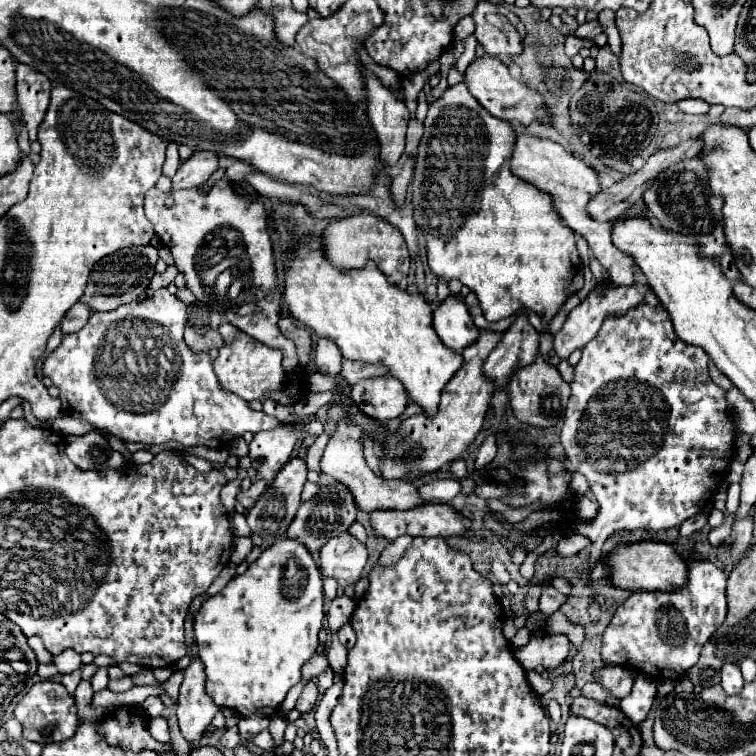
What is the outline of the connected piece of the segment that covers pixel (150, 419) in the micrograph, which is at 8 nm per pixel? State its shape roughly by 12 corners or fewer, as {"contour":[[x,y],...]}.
{"contour":[[167,288],[93,312],[43,374],[125,442],[283,424],[221,390]]}

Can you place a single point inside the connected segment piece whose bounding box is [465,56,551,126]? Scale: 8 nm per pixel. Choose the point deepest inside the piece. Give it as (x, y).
(489, 81)

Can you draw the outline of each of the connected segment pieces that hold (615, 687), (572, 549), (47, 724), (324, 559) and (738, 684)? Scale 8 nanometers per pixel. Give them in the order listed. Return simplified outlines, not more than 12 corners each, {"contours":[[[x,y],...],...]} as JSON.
{"contours":[[[623,666],[595,672],[595,682],[615,698],[631,692],[633,674]],[[573,532],[557,544],[557,556],[575,556],[591,544]],[[41,680],[17,704],[23,736],[67,740],[79,726],[59,680]],[[349,532],[319,550],[321,570],[339,586],[355,584],[367,548]],[[723,664],[721,686],[727,694],[743,690],[737,664]]]}

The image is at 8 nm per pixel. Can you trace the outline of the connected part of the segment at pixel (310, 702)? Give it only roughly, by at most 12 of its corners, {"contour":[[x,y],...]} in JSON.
{"contour":[[305,684],[297,700],[301,714],[311,712],[317,704],[317,684]]}

